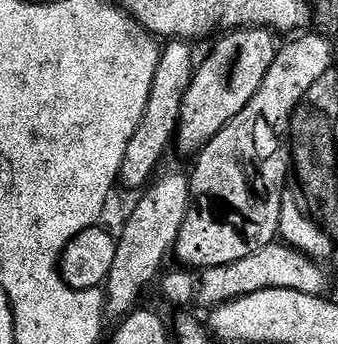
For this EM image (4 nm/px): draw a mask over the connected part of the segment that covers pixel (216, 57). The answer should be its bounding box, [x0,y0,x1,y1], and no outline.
[177,29,277,155]

